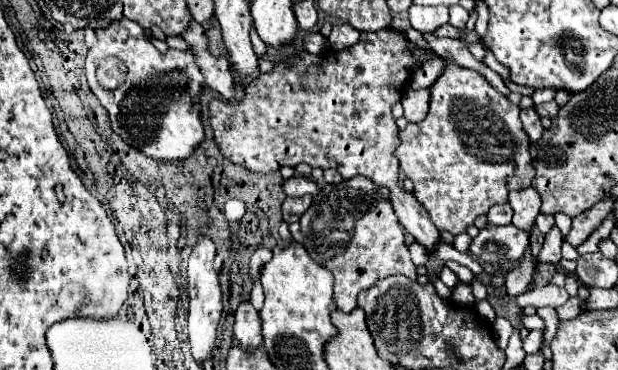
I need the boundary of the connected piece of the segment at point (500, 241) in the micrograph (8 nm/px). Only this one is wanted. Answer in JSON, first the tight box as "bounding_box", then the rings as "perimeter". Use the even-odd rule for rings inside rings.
{"bounding_box":[469,224,529,264],"perimeter":[[[487,224],[471,240],[469,254],[491,264],[503,264],[509,260],[519,260],[529,246],[529,234],[515,228],[513,224],[495,226]]]}

